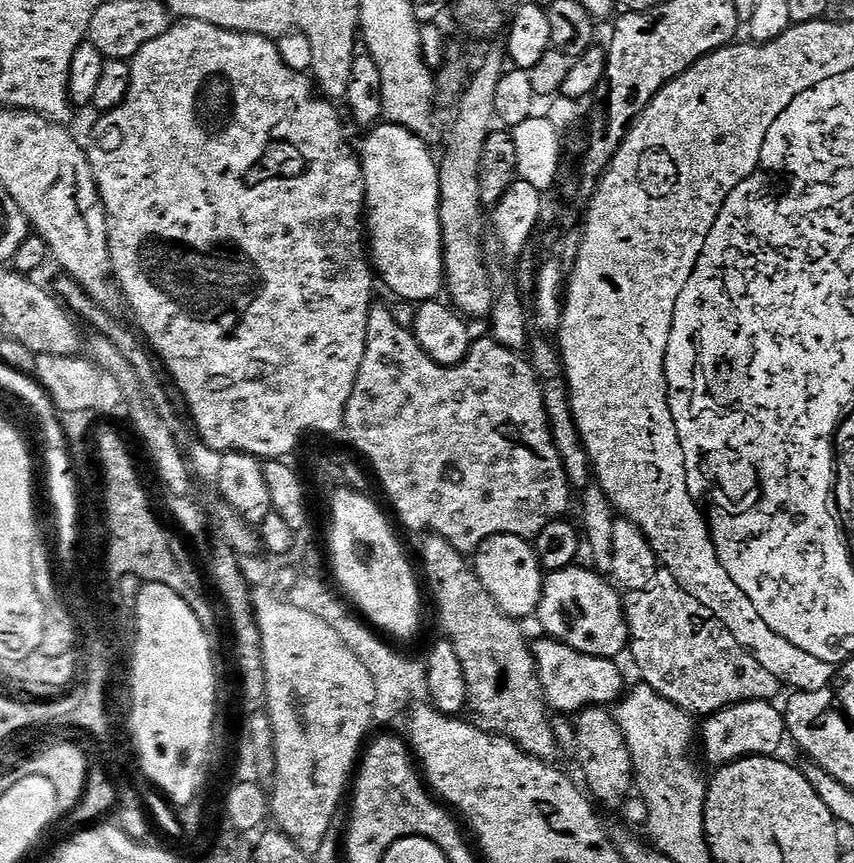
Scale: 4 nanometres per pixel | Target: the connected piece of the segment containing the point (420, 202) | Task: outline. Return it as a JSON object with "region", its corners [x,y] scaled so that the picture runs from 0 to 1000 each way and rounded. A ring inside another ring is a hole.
{"region":[[[447,141],[439,145],[436,149],[432,149],[429,160],[424,165],[422,176],[419,175],[422,188],[418,185],[412,190],[412,199],[417,199],[417,207],[423,210],[423,213],[417,217],[417,249],[425,251],[426,248],[426,269],[429,272],[429,280],[431,280],[431,301],[434,312],[439,315],[441,323],[447,324],[451,334],[461,343],[475,349],[485,350],[484,352],[502,351],[509,349],[515,338],[520,334],[519,321],[519,302],[518,302],[518,278],[515,276],[515,260],[513,258],[513,197],[509,185],[509,180],[505,176],[505,173],[500,171],[496,167],[496,161],[488,154],[482,154],[477,148],[466,144],[456,141]]]}

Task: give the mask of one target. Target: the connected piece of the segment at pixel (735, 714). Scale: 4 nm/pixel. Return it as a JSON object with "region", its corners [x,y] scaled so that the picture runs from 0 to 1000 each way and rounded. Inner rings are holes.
{"region":[[[876,811],[871,816],[857,816],[844,825],[835,825],[823,835],[824,845],[819,845],[817,857],[824,861],[824,876],[837,888],[857,885],[862,881],[869,881],[872,876],[904,876],[913,867],[913,861],[920,857],[919,831],[915,822],[907,820],[907,815],[897,811]]]}

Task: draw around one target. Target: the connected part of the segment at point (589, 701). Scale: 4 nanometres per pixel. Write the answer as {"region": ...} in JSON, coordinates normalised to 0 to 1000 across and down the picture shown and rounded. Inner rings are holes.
{"region":[[[632,739],[621,754],[630,775],[631,791],[636,794],[635,806],[641,819],[651,825],[674,827],[685,818],[703,818],[721,802],[726,783],[717,779],[718,766],[700,760],[681,760],[670,751],[645,739]]]}

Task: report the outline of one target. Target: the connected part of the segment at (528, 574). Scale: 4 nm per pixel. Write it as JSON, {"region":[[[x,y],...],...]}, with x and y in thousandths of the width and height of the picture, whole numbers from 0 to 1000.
{"region":[[[581,620],[569,625],[562,632],[559,632],[555,643],[555,656],[553,651],[553,663],[555,663],[566,681],[576,695],[580,705],[577,705],[584,713],[596,718],[604,718],[621,710],[626,706],[628,696],[631,694],[631,685],[633,680],[633,671],[629,667],[628,663],[623,658],[623,651],[625,649],[625,640],[621,629],[612,621],[604,620]]]}

